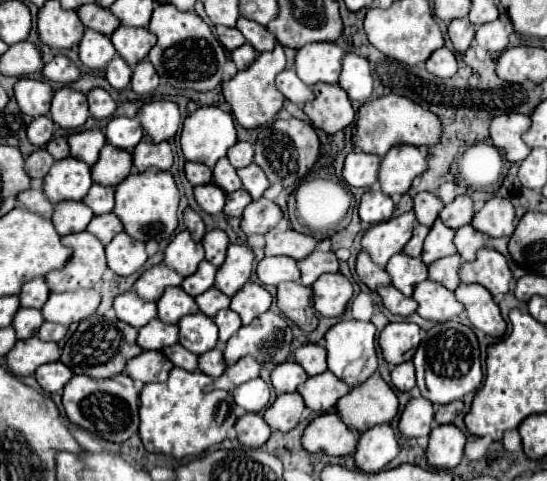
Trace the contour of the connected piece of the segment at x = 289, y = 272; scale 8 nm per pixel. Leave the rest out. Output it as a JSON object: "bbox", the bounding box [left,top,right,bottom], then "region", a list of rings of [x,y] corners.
{"bbox":[256,257,300,285],"region":[[[264,257],[256,267],[262,285],[278,285],[282,281],[298,281],[300,271],[292,257]]]}

